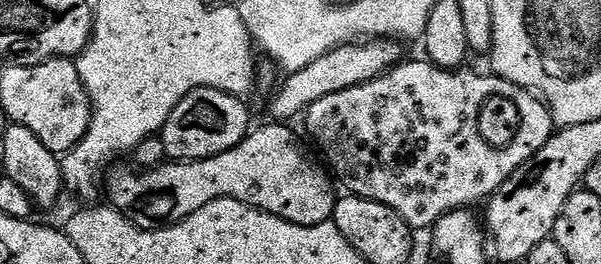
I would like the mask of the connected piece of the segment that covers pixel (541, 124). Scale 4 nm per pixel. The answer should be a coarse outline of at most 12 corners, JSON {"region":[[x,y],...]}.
{"region":[[431,61],[314,101],[335,182],[413,232],[554,134],[543,98]]}

